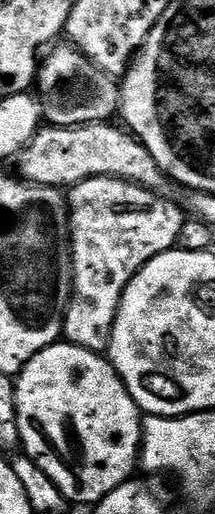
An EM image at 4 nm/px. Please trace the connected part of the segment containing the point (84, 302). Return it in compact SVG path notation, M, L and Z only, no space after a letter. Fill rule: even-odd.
M91 177L67 190L68 215L72 219L72 298L64 316L63 340L86 351L103 354L112 341L112 325L128 284L159 253L177 248L186 213L179 204L155 189L144 189L120 177Z

